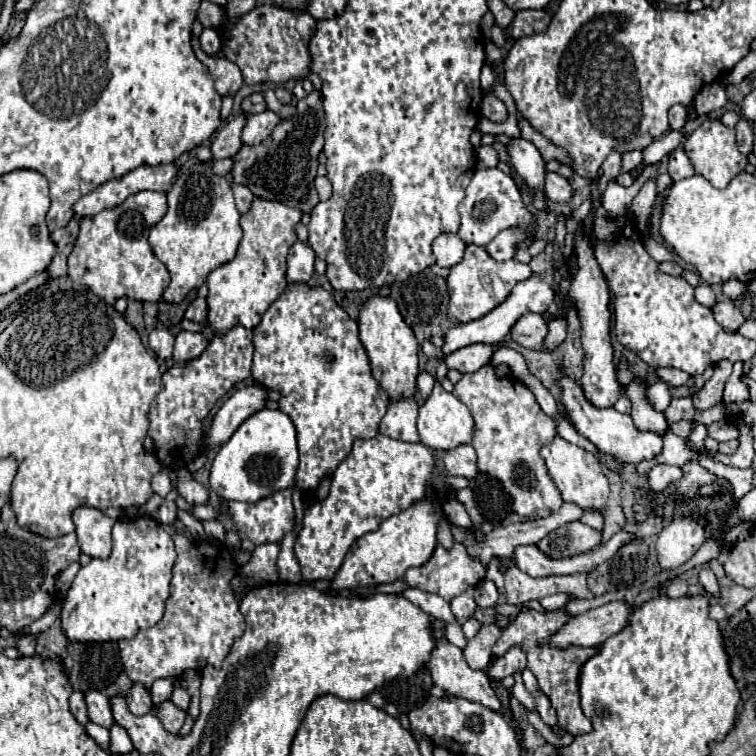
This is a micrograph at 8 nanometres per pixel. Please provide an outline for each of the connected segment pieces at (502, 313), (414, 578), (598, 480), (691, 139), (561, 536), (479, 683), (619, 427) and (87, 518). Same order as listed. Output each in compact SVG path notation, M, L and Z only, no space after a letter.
M535 273L527 281L517 283L515 289L511 291L511 295L499 307L495 307L491 313L487 313L485 317L481 317L477 321L469 321L469 323L449 327L449 331L445 333L443 351L449 355L449 353L453 353L453 351L457 351L461 347L473 345L473 343L499 343L509 335L509 329L517 323L517 319L521 315L525 315L525 313L541 313L543 315L553 301L555 301L555 291L553 291L551 283L541 273Z
M453 541L451 549L445 549L439 543L435 547L435 553L431 555L431 559L421 567L409 569L403 575L403 581L407 583L407 587L417 587L421 591L441 595L445 601L451 601L453 597L461 595L469 587L475 587L479 581L483 581L485 575L487 575L487 567L481 565L481 561L473 561L473 557L469 557L469 553L465 553L465 545L461 545L459 541Z
M555 437L551 443L541 447L541 457L547 463L549 475L555 479L557 489L563 495L563 501L577 503L583 509L603 509L607 505L607 495L609 495L609 483L605 473L599 467L599 461L595 459L593 453L585 451L579 445L567 443L561 437Z
M707 119L705 123L701 123L683 143L683 149L687 153L687 157L693 161L695 173L703 175L707 181L711 181L713 187L717 189L725 189L729 185L729 181L739 175L745 165L747 165L747 157L739 153L737 143L735 143L735 129L725 127L721 121L717 119Z
M573 521L569 525L563 525L555 533L547 535L543 541L537 543L537 547L553 559L563 559L591 551L599 543L601 543L599 529L583 525L581 521Z
M449 641L433 649L427 661L427 669L433 683L445 693L481 703L493 711L501 709L501 703L491 689L489 677L483 671L471 669L463 657L463 651Z
M563 375L563 379L561 379L561 389L563 389L563 405L567 407L567 415L569 415L571 425L583 437L587 437L601 453L611 455L615 461L633 463L633 465L639 465L643 459L653 459L653 457L657 457L661 453L661 449L663 449L663 435L649 433L649 431L639 431L633 425L631 415L623 415L623 413L615 411L613 407L597 409L595 405L591 405L585 399L583 389L573 379L569 379L567 375Z
M77 507L73 511L73 523L77 527L81 553L97 559L107 559L111 553L111 527L115 521L99 509Z

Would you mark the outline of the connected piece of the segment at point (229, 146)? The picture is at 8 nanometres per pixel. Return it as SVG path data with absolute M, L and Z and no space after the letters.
M235 117L231 121L227 121L221 131L217 131L213 143L211 143L211 153L213 153L213 161L217 159L227 159L233 157L241 147L241 129L245 125L245 117Z

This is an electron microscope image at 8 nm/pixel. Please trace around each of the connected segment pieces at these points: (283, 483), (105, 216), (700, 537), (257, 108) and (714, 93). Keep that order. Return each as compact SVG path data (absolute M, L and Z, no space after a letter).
M263 407L261 411L245 419L233 433L233 437L221 445L211 465L209 485L223 499L257 503L259 499L291 487L297 467L297 431L291 417L279 409Z
M139 191L139 193L129 195L117 207L109 207L93 217L85 217L81 221L79 237L73 245L71 255L69 255L71 281L77 285L89 287L95 295L105 299L109 305L113 305L119 297L135 299L141 303L143 301L159 301L165 287L169 285L169 273L167 273L167 267L155 257L155 253L147 241L147 235L149 235L149 227L165 215L165 209L167 209L167 199L161 191Z
M675 519L659 533L657 561L661 569L673 569L689 561L705 543L705 531L695 519Z
M253 93L253 95L249 95L247 99L243 99L241 109L243 109L245 113L249 113L249 115L265 111L267 105L265 105L265 97L263 97L263 93Z
M719 83L705 85L695 97L695 109L699 115L711 113L713 109L721 109L725 103L727 103L727 93L725 93L725 87Z

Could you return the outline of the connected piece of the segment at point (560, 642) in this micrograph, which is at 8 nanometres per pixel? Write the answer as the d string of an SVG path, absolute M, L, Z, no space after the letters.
M611 601L597 609L591 609L583 615L571 619L563 629L559 629L551 639L549 645L553 647L567 647L567 645L581 645L581 647L595 647L605 643L609 637L625 629L629 625L629 613L635 605L625 601Z

